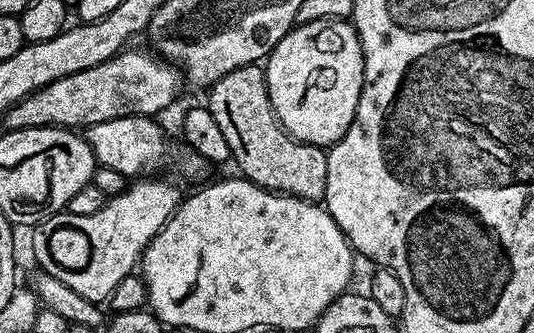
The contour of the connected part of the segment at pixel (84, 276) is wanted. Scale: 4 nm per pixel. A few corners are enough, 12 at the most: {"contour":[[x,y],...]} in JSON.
{"contour":[[134,180],[32,230],[36,264],[104,302],[183,200]]}

